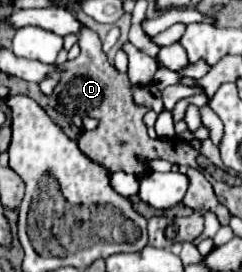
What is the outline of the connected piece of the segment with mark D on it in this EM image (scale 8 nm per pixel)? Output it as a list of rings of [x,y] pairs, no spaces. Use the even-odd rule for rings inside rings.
[[[83,28],[79,32],[81,54],[75,60],[67,60],[59,66],[59,82],[49,96],[49,104],[57,112],[73,112],[81,116],[91,116],[99,120],[99,128],[93,132],[85,132],[79,140],[79,148],[97,164],[105,166],[109,172],[129,172],[141,176],[145,172],[145,162],[163,158],[171,164],[197,166],[197,150],[189,142],[181,140],[151,140],[147,136],[147,126],[143,124],[143,116],[151,110],[147,106],[139,106],[133,100],[133,86],[127,80],[127,74],[121,74],[103,52],[103,44],[91,28]]]

